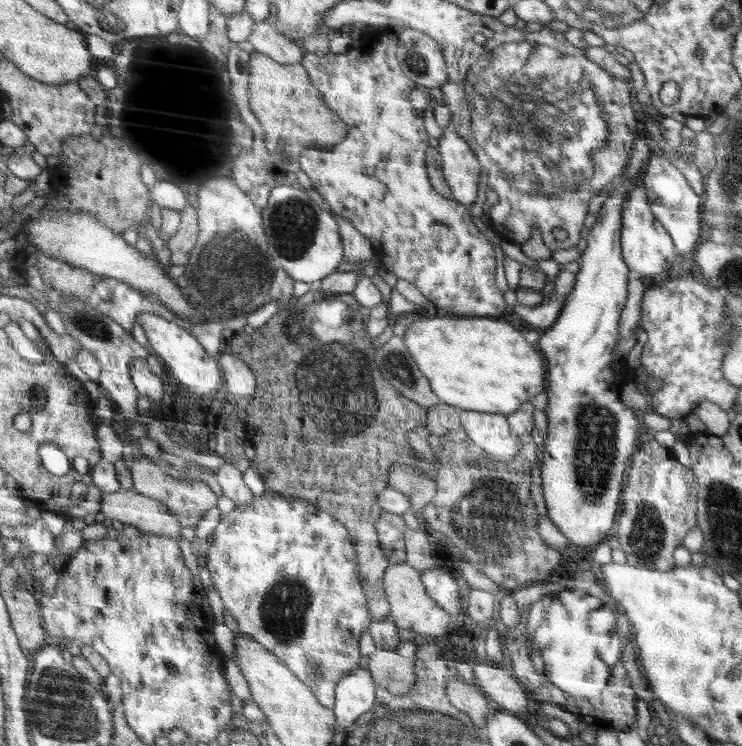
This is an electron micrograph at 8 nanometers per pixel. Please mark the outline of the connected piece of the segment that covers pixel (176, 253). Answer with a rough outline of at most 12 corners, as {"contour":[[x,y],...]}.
{"contour":[[200,209],[181,211],[180,230],[168,241],[171,262],[187,265],[199,243]]}

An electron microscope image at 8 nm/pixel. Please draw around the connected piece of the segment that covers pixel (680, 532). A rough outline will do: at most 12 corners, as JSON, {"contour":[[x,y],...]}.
{"contour":[[650,434],[613,535],[661,572],[696,527],[699,484]]}

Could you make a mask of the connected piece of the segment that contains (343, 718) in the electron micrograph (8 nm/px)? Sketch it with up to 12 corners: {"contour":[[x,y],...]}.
{"contour":[[368,669],[338,684],[336,724],[352,726],[374,704]]}

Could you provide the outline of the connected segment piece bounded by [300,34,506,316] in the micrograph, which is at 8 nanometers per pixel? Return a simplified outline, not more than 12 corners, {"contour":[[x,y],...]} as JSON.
{"contour":[[398,38],[300,64],[349,128],[311,186],[382,272],[494,316],[492,243],[430,181]]}

